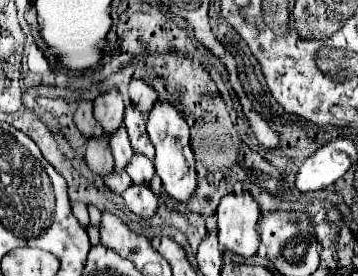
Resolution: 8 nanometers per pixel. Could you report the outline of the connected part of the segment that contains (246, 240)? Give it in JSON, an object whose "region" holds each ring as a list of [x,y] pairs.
{"region":[[[243,191],[241,195],[229,193],[221,199],[217,207],[217,229],[221,247],[239,253],[243,257],[251,257],[259,247],[257,221],[261,211],[251,193]]]}

